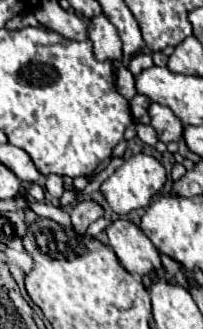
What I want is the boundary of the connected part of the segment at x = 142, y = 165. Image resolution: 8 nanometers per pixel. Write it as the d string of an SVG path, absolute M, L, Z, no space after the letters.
M134 154L100 186L100 190L102 190L104 198L108 200L110 208L122 216L136 208L146 208L152 202L152 198L160 194L164 182L166 182L166 170L154 156Z

